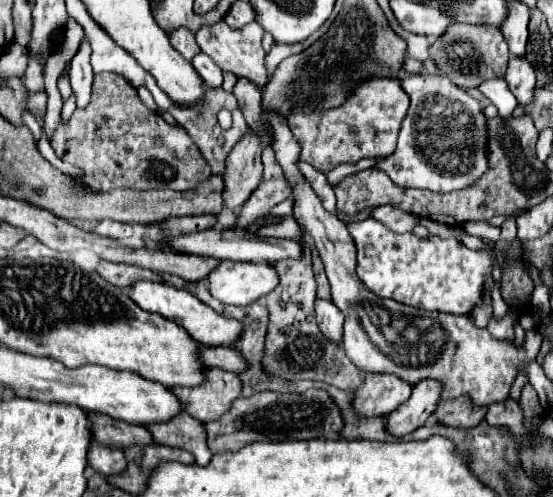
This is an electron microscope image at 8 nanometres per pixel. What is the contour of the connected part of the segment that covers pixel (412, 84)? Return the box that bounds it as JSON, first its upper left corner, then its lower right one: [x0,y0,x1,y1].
[377,76,487,192]

